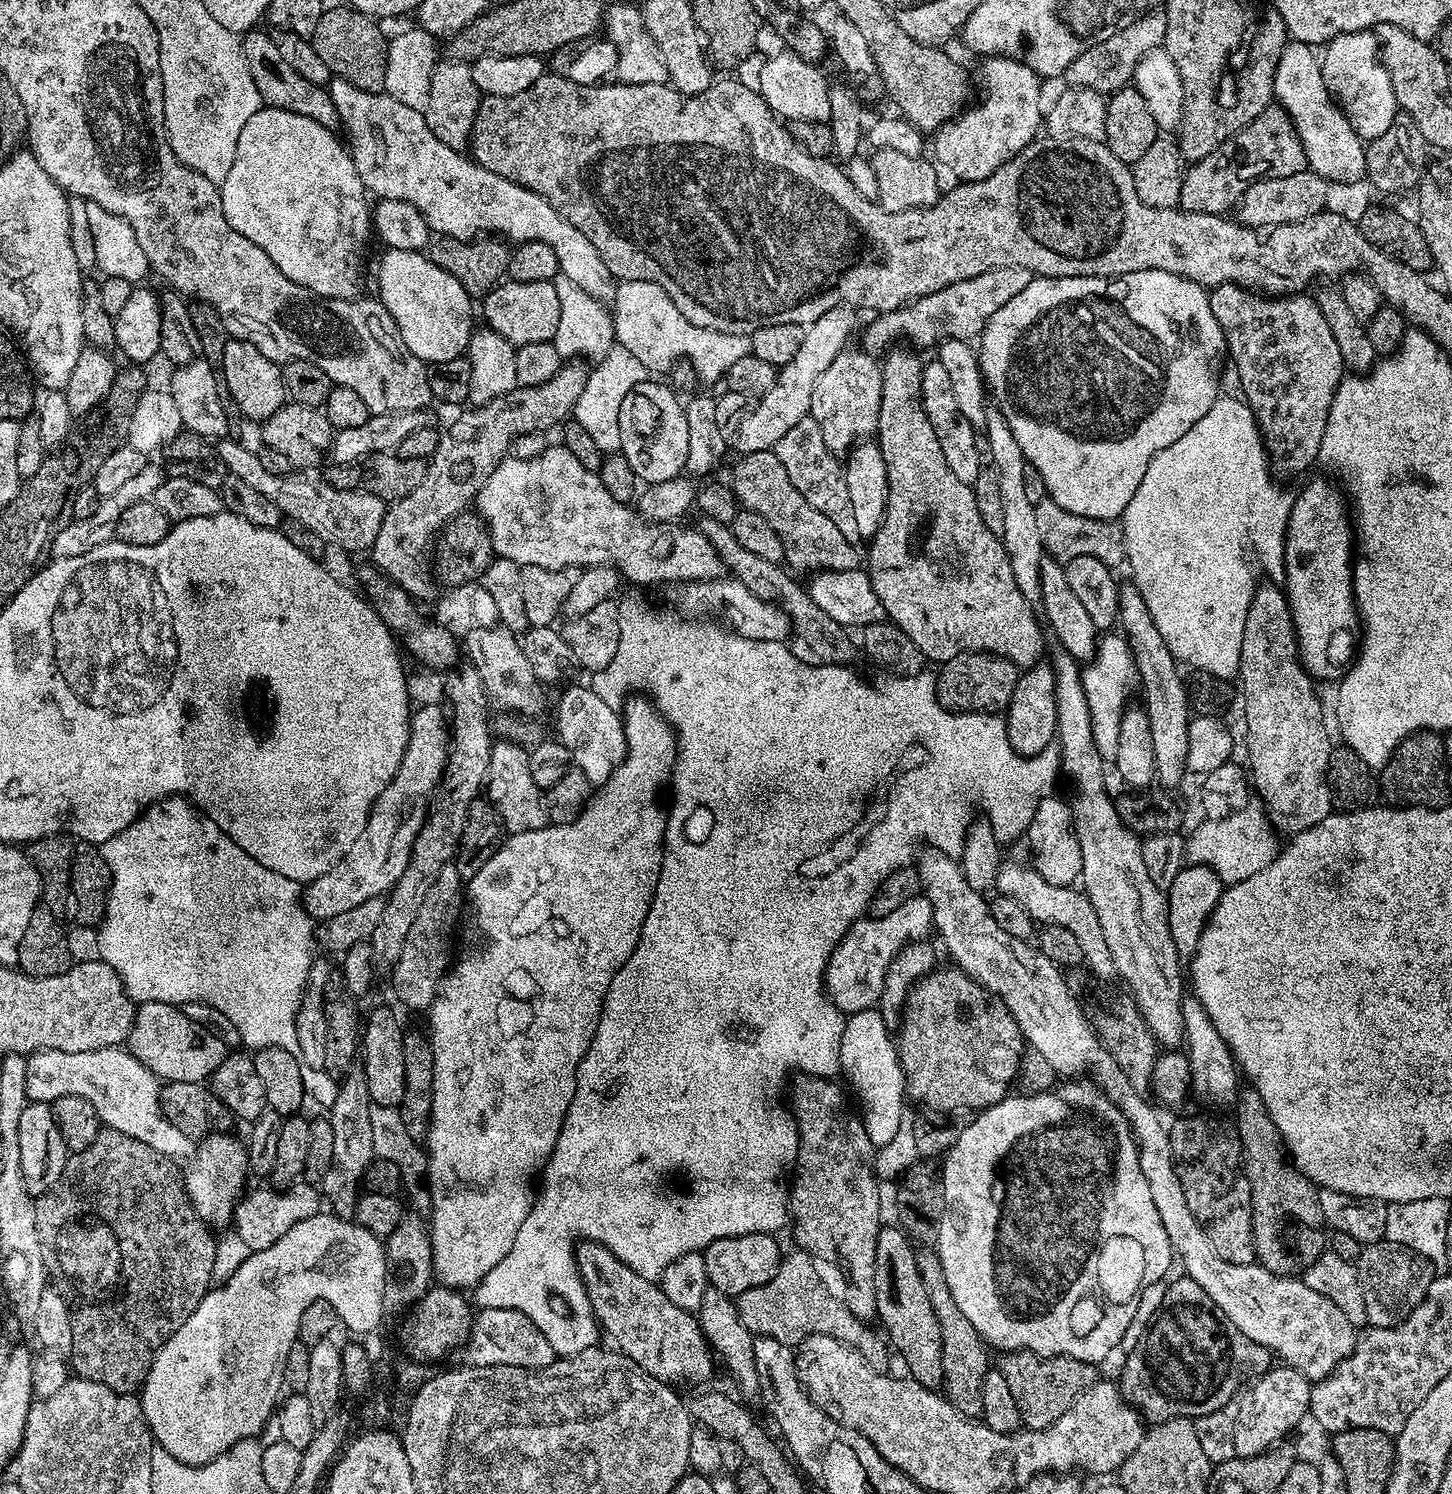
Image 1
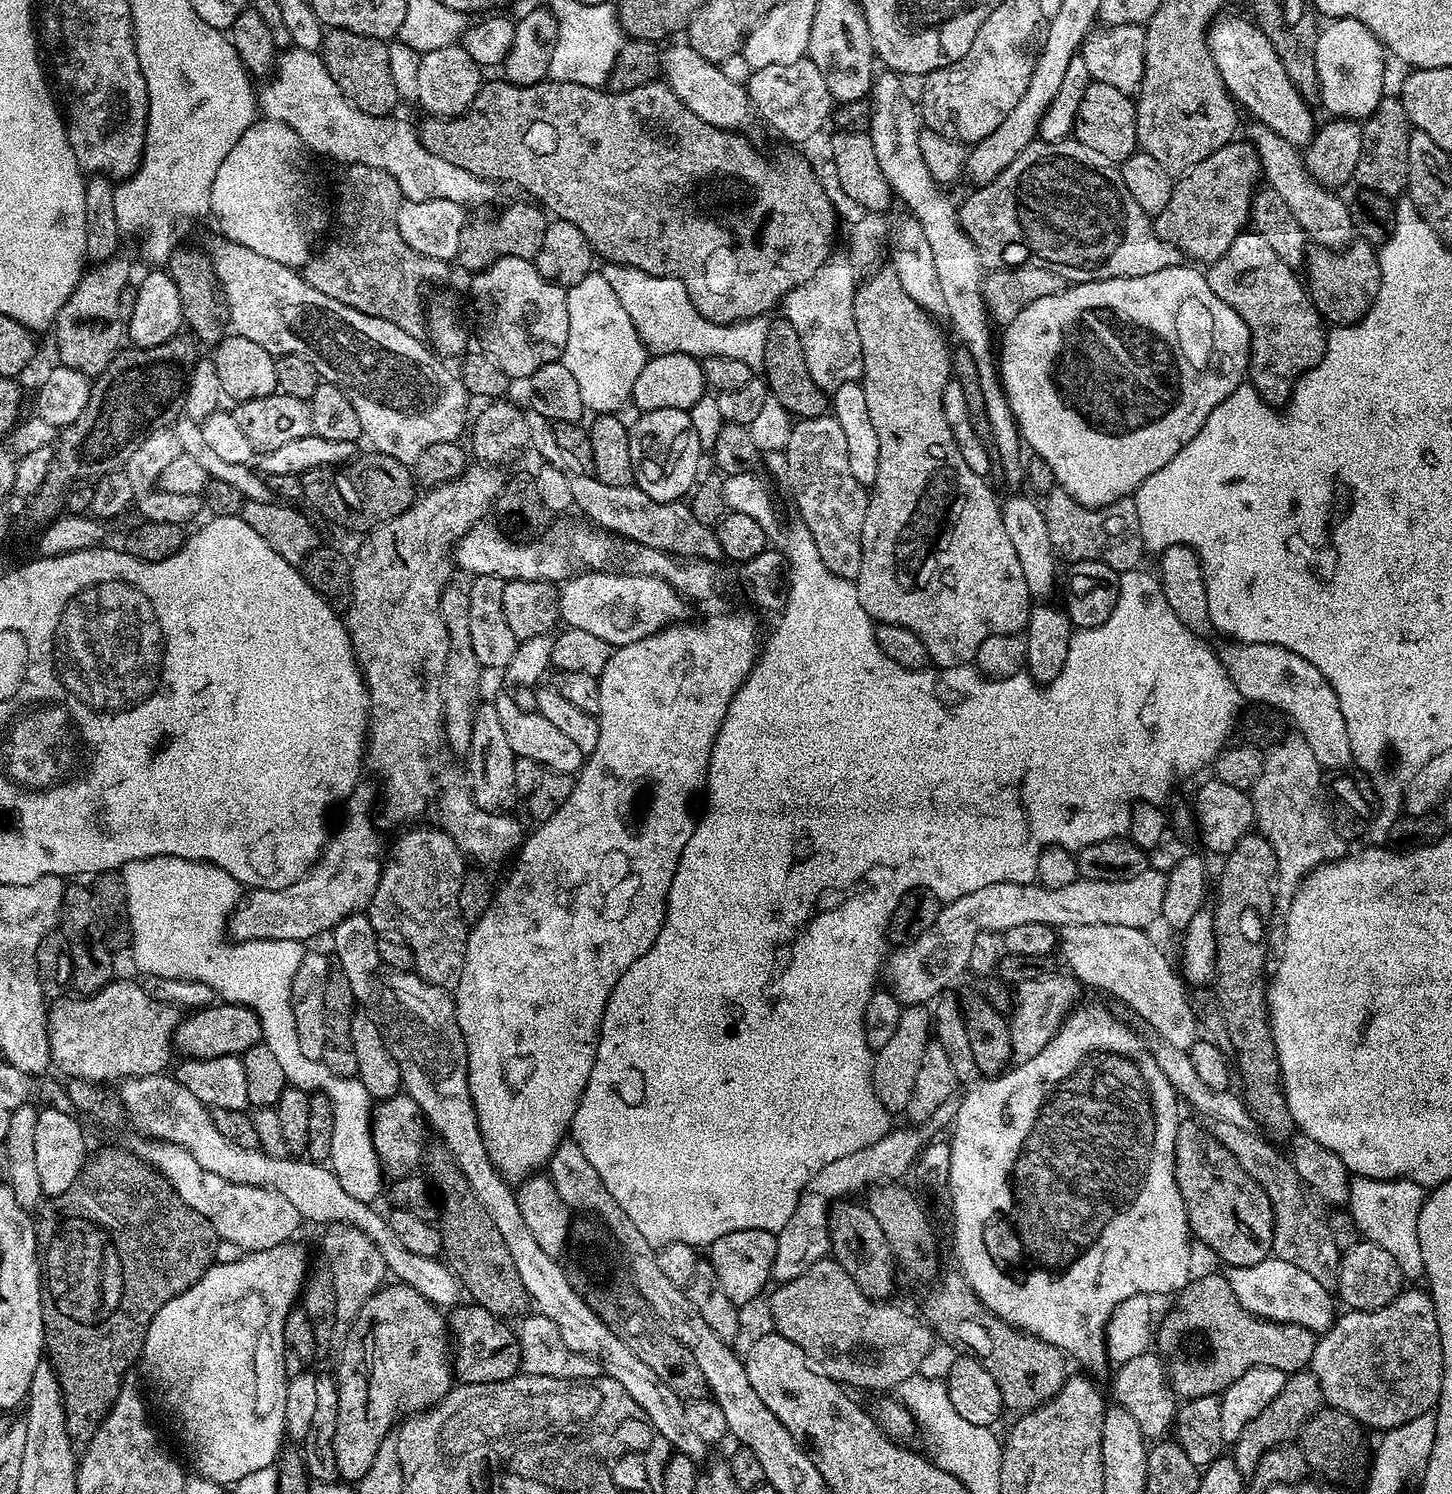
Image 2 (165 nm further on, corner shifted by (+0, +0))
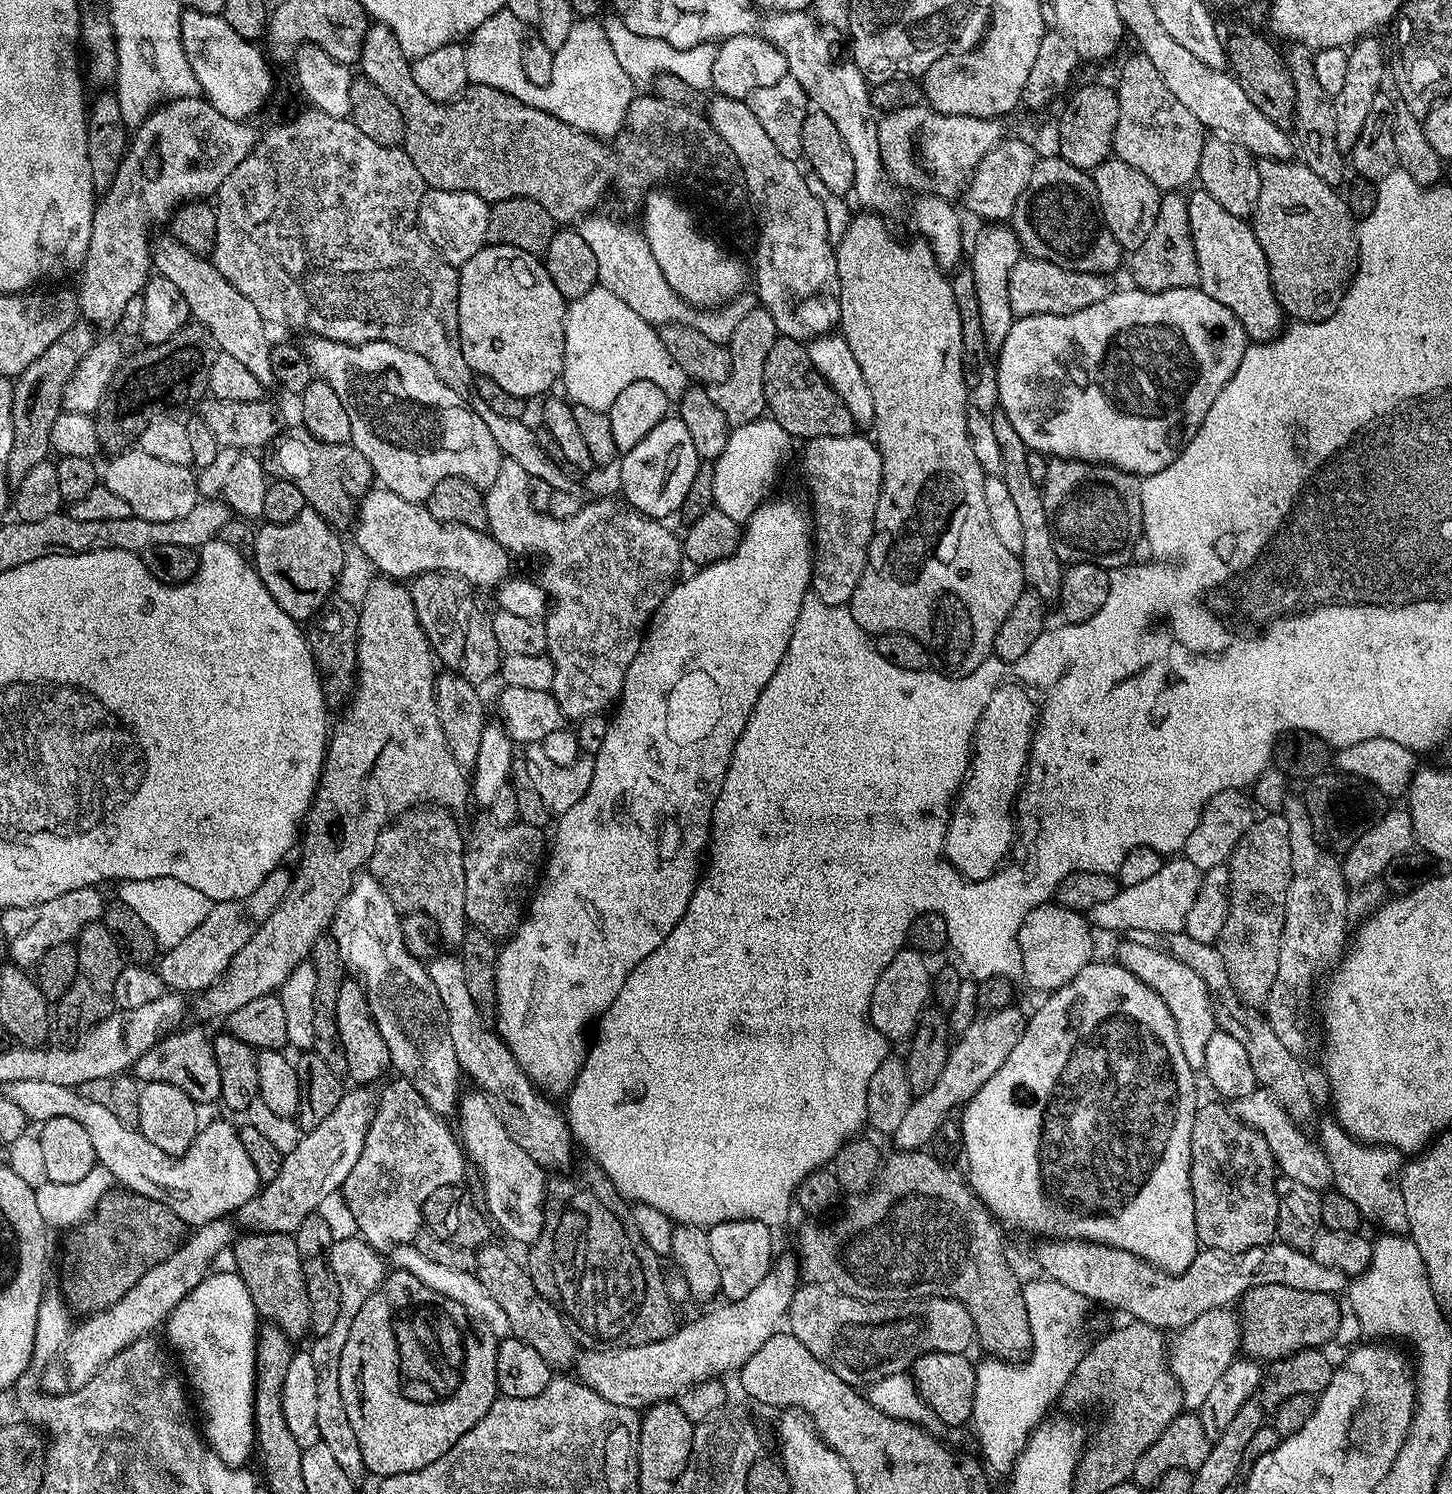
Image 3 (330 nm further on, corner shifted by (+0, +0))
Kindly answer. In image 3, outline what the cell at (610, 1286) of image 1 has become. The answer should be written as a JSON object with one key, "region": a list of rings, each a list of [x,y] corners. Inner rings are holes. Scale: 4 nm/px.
{"region":[[[479,1090],[465,1091],[461,1095],[458,1105],[458,1121],[460,1120],[460,1128],[458,1127],[458,1136],[462,1141],[462,1147],[474,1163],[480,1167],[480,1176],[484,1179],[484,1200],[487,1215],[491,1221],[512,1240],[517,1240],[523,1246],[531,1246],[535,1240],[542,1234],[544,1229],[544,1190],[546,1187],[545,1169],[538,1166],[538,1162],[534,1162],[534,1158],[530,1158],[530,1154],[526,1154],[526,1150],[522,1150],[522,1146],[518,1146],[518,1142],[514,1142],[514,1138],[510,1138],[506,1126],[502,1126],[502,1118],[498,1118],[496,1108],[488,1097]]]}

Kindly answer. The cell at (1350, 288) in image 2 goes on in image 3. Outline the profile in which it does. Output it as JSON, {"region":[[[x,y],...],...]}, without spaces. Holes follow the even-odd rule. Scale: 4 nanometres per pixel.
{"region":[[[1292,158],[1289,160],[1261,159],[1259,163],[1257,163],[1256,169],[1260,175],[1262,190],[1258,190],[1258,202],[1256,203],[1256,209],[1254,209],[1251,214],[1250,223],[1254,230],[1254,234],[1258,238],[1258,246],[1262,246],[1262,254],[1266,254],[1266,266],[1270,270],[1270,282],[1272,283],[1274,294],[1282,306],[1285,317],[1291,318],[1293,321],[1301,324],[1322,322],[1326,318],[1333,316],[1338,310],[1342,298],[1348,293],[1349,286],[1352,285],[1352,277],[1356,275],[1356,270],[1360,262],[1357,217],[1353,216],[1347,199],[1345,199],[1341,193],[1339,196],[1339,194],[1336,193],[1339,191],[1337,191],[1333,185],[1322,182],[1322,178],[1318,178],[1318,174],[1314,174],[1314,170],[1307,168],[1303,162],[1297,162]]]}

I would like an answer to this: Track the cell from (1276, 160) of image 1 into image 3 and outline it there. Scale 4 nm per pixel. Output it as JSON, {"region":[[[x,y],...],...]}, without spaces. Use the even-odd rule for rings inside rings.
{"region":[[[1179,191],[1161,195],[1154,230],[1150,230],[1146,242],[1134,249],[1131,256],[1131,283],[1144,292],[1165,292],[1199,285],[1198,258],[1194,254],[1192,231],[1188,221],[1188,201]]]}

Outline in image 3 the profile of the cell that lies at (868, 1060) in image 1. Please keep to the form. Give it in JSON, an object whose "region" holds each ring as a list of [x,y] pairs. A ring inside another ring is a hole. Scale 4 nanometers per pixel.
{"region":[[[911,946],[901,948],[898,954],[894,954],[890,966],[882,970],[878,986],[874,986],[868,1019],[890,1042],[911,1041],[921,1014],[929,1007],[934,972],[931,967],[928,969],[928,964],[924,960],[927,960],[925,953],[918,952]]]}

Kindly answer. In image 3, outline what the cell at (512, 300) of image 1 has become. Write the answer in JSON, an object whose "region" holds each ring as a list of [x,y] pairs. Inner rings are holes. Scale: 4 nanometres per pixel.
{"region":[[[489,242],[470,262],[459,265],[458,271],[460,345],[470,370],[476,376],[494,378],[506,394],[543,397],[543,392],[561,379],[564,370],[564,327],[568,313],[568,304],[558,294],[558,286],[554,286],[543,259],[513,244]]]}

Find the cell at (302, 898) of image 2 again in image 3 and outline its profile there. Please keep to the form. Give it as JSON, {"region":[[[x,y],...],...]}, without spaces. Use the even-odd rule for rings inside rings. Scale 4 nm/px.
{"region":[[[281,866],[274,869],[254,890],[254,894],[246,894],[246,898],[237,900],[221,900],[213,903],[210,914],[195,928],[182,938],[178,946],[165,951],[158,960],[158,971],[165,989],[173,990],[178,994],[189,994],[188,992],[203,993],[227,973],[232,959],[254,938],[254,934],[270,918],[270,914],[286,898],[286,894],[292,885],[293,873],[287,872],[287,867]]]}

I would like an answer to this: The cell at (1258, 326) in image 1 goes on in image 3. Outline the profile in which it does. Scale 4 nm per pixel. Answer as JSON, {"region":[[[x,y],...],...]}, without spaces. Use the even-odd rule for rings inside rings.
{"region":[[[1196,190],[1193,196],[1187,197],[1188,221],[1194,242],[1194,254],[1198,258],[1198,287],[1214,302],[1222,302],[1242,322],[1244,332],[1252,342],[1267,342],[1280,335],[1286,324],[1286,317],[1270,282],[1270,270],[1266,266],[1266,254],[1262,254],[1262,246],[1258,246],[1258,238],[1254,234],[1251,223],[1243,216],[1230,214],[1209,192]]]}

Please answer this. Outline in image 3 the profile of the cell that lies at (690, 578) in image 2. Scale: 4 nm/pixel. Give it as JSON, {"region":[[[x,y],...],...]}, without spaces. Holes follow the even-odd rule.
{"region":[[[376,486],[359,501],[358,511],[354,516],[356,528],[356,544],[360,552],[377,568],[377,573],[401,582],[415,577],[421,572],[449,572],[461,576],[471,584],[473,589],[495,589],[503,580],[509,579],[513,557],[508,549],[501,546],[487,531],[478,528],[467,528],[465,524],[444,524],[424,504],[406,502],[406,498],[398,498],[390,490]]]}

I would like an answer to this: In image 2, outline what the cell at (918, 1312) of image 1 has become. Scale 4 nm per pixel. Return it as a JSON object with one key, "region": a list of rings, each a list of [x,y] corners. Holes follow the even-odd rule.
{"region":[[[841,1198],[833,1203],[830,1209],[830,1252],[836,1263],[840,1264],[850,1278],[871,1300],[887,1301],[896,1288],[898,1265],[892,1255],[890,1243],[878,1226],[878,1221],[863,1203],[847,1204]]]}

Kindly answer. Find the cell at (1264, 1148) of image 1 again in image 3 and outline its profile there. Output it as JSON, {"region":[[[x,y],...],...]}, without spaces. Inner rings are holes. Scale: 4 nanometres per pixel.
{"region":[[[1264,814],[1253,819],[1250,830],[1234,846],[1227,866],[1228,917],[1214,947],[1222,954],[1230,982],[1244,1003],[1264,1006],[1274,978],[1278,978],[1278,954],[1288,913],[1286,898],[1292,884],[1287,815]]]}

